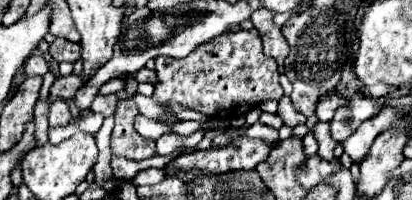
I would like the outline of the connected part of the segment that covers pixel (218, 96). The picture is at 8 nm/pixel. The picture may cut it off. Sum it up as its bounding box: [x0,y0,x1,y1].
[152,30,284,120]

